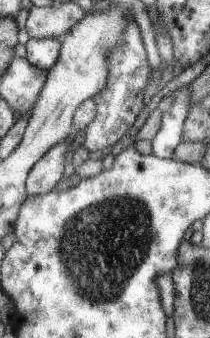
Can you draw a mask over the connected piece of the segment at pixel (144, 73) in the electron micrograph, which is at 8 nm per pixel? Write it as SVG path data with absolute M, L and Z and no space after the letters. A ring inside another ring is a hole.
M134 18L123 38L123 42L111 54L110 78L107 80L107 86L92 98L97 105L96 118L86 127L86 132L81 133L81 143L88 152L104 150L106 146L115 145L132 128L142 110L142 94L144 88L148 86L152 67L140 35L140 28Z

